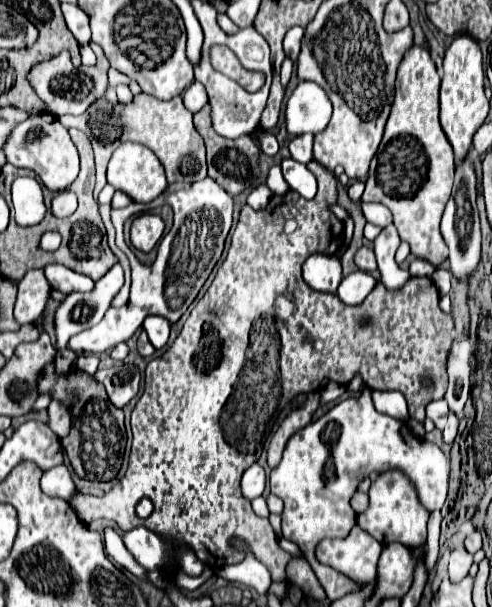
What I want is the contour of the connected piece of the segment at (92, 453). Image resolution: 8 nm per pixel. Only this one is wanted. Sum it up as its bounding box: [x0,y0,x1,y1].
[37,362,125,481]

